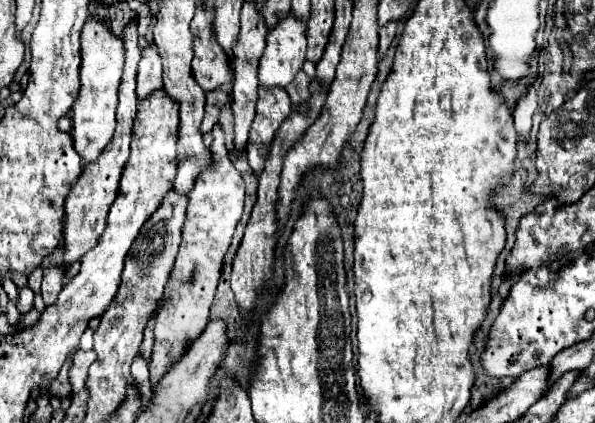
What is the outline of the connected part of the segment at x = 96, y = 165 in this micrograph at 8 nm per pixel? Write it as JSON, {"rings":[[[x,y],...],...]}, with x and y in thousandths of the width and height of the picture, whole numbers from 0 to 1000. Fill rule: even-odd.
{"rings":[[[222,50],[208,69],[208,116],[212,116],[212,154],[208,154],[208,177],[202,196],[202,243],[195,262],[195,305],[192,324],[185,338],[175,348],[171,366],[145,385],[134,418],[121,433],[118,461],[111,466],[111,508],[108,508],[108,636],[114,636],[121,622],[134,617],[134,608],[161,584],[175,537],[178,537],[178,508],[198,461],[198,433],[202,433],[202,409],[205,390],[212,385],[218,366],[218,324],[222,324],[222,291],[229,272],[229,158],[235,144],[235,111],[232,111],[232,54]]]}

